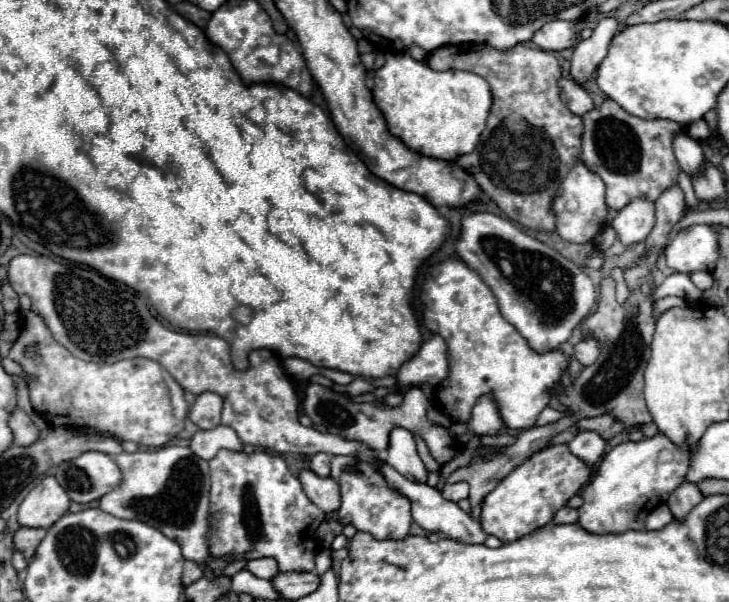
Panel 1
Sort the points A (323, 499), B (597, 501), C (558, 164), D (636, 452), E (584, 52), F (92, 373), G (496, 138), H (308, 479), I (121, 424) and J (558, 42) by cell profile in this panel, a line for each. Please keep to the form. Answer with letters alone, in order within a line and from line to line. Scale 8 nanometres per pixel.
A H
B D
C G
E
F I
J

